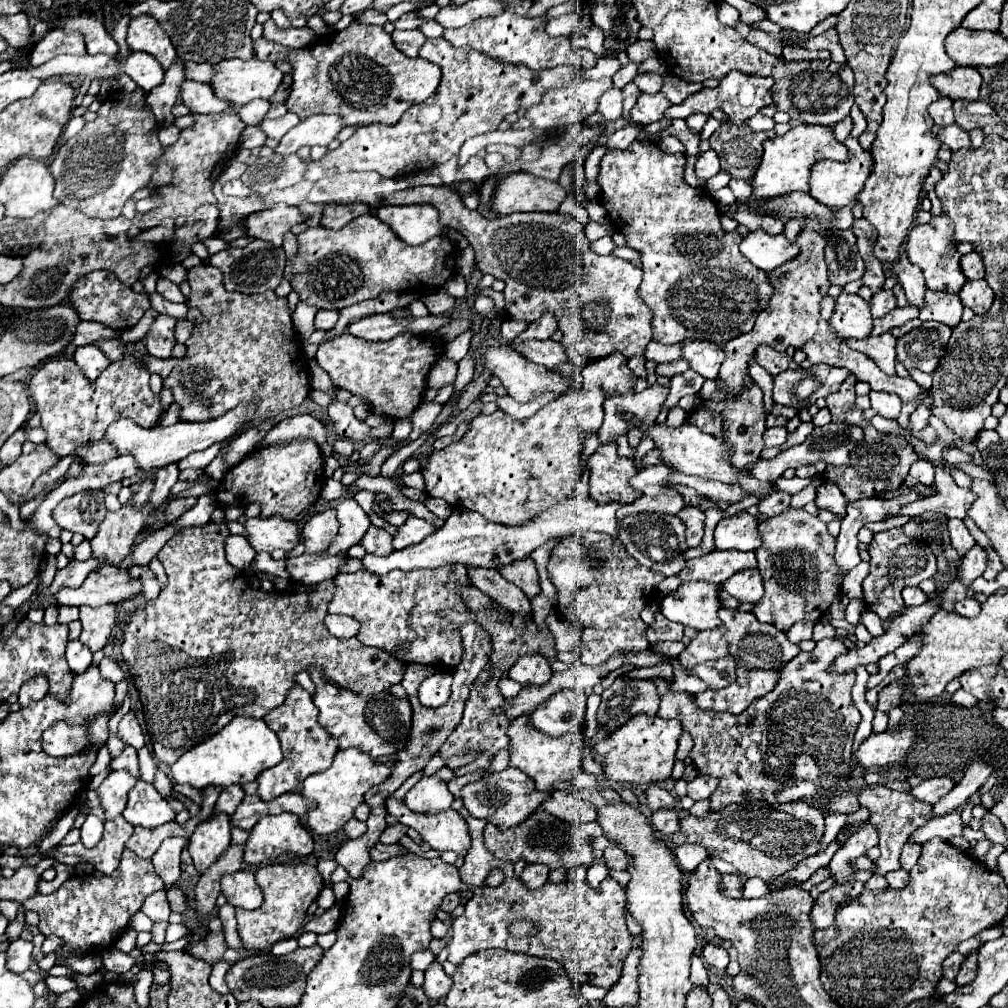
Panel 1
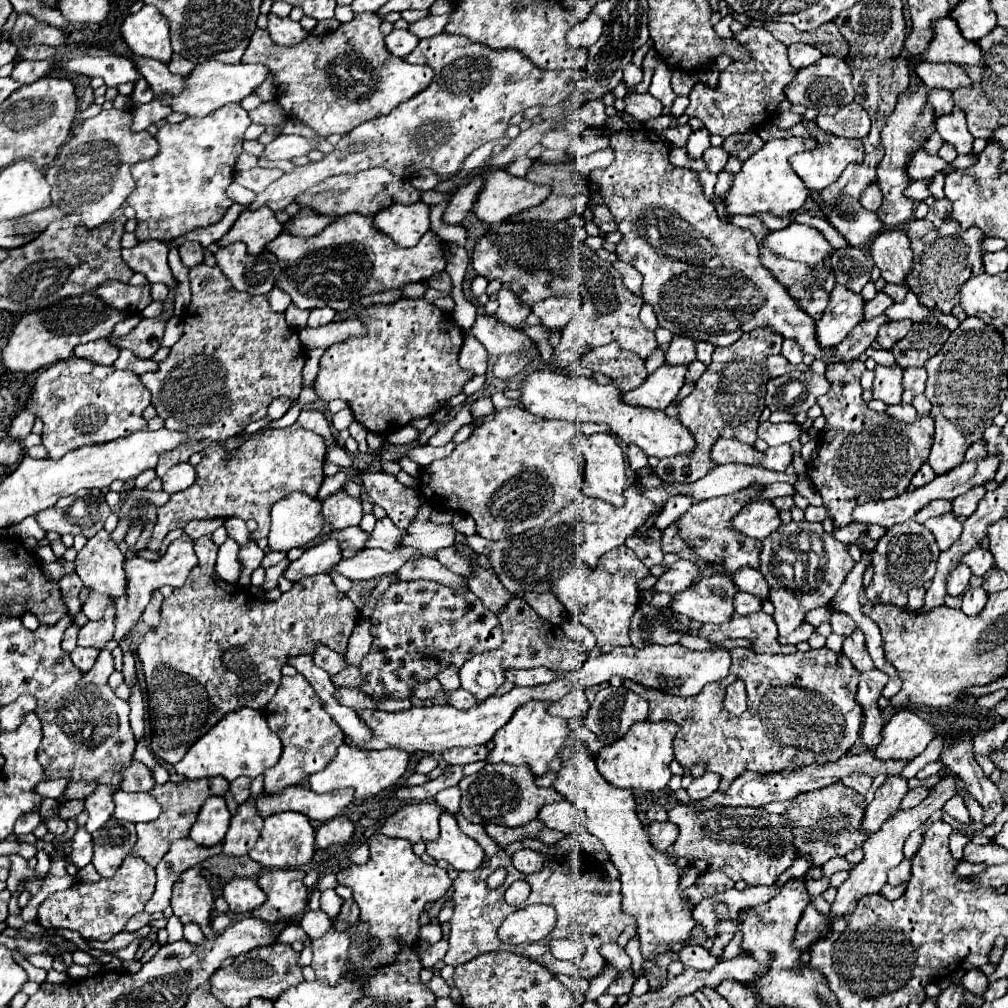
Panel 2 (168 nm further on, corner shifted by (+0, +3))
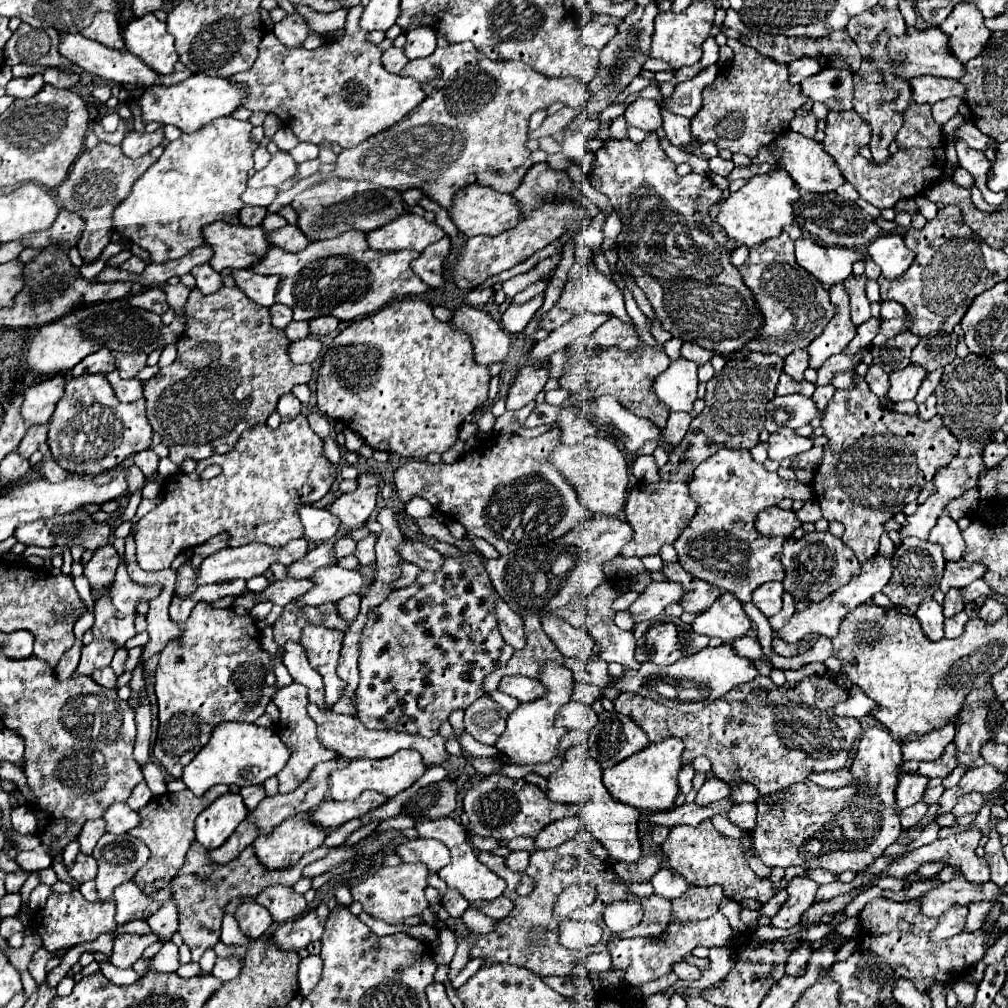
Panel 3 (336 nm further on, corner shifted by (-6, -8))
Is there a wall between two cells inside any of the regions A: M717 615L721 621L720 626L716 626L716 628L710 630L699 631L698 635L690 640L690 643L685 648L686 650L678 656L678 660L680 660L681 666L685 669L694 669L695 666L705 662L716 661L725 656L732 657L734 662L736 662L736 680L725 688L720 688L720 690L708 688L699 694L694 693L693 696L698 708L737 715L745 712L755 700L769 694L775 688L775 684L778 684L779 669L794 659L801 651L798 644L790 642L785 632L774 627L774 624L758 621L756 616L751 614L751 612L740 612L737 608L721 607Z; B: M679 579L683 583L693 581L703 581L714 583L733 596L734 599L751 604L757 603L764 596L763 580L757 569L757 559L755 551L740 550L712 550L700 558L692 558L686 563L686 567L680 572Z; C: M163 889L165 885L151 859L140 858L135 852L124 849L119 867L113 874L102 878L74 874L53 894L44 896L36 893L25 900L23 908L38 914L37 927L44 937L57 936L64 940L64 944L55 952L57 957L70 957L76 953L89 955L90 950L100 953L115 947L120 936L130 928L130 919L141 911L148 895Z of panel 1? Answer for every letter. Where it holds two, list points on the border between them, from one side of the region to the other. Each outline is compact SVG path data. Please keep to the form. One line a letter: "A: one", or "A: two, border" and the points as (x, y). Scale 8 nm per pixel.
A: one
B: two, border (756, 567), (736, 571), (719, 585)
C: one

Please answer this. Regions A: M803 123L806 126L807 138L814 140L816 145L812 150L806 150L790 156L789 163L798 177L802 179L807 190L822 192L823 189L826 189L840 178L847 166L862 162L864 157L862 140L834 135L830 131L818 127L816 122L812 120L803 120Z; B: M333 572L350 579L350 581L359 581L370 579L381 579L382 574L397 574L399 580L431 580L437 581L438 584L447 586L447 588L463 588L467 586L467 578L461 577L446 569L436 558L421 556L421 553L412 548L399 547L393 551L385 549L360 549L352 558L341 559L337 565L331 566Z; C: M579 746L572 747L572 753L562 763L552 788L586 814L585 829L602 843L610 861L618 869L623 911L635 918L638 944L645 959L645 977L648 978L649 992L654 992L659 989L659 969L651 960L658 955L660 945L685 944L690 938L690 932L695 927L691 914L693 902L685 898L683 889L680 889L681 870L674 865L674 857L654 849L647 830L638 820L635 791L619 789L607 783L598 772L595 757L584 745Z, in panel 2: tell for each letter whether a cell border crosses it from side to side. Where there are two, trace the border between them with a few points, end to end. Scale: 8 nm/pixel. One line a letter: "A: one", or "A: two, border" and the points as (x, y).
A: one
B: two, border (421, 556), (409, 559), (397, 573)
C: one

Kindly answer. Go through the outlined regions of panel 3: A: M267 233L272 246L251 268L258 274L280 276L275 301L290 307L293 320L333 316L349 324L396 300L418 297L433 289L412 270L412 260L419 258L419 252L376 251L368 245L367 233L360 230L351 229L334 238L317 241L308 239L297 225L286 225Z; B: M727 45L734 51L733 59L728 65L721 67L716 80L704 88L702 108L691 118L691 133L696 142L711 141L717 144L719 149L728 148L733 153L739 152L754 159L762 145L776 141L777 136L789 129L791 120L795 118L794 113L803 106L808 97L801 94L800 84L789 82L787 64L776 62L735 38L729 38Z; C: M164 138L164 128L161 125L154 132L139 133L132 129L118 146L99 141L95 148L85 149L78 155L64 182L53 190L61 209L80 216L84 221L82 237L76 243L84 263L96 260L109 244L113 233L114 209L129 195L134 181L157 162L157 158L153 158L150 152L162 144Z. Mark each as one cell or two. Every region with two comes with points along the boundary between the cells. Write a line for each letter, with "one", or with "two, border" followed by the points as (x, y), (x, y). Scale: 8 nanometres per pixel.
A: two, border (310, 240), (305, 247), (298, 251), (287, 251), (277, 245), (272, 245)
B: one
C: two, border (121, 144), (121, 151), (129, 157), (136, 158), (149, 153)

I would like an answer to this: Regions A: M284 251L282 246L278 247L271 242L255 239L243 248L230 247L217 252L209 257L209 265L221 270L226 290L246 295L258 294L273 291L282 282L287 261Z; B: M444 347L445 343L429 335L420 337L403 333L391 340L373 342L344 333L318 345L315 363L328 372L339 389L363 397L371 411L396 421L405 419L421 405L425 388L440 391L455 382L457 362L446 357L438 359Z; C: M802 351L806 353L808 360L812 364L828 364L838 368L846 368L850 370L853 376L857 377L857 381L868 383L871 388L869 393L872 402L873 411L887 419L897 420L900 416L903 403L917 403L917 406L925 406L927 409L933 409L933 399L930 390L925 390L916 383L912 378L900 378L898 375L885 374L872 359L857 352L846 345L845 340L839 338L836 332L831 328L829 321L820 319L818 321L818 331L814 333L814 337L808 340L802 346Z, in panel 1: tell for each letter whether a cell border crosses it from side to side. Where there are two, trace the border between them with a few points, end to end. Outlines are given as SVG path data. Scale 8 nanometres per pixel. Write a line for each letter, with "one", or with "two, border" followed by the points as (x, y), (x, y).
A: one
B: two, border (437, 358), (426, 374), (426, 387)
C: two, border (871, 390), (894, 393), (902, 403)

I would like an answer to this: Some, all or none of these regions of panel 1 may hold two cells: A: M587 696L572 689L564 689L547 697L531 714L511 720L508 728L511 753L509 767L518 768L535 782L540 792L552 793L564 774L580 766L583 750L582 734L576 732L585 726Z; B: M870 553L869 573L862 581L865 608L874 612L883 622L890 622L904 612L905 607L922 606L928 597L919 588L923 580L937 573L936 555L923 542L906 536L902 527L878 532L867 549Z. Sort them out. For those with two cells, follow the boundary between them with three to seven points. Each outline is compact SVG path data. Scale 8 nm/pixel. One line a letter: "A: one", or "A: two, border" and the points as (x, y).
A: two, border (527, 715), (527, 722), (546, 735), (559, 737), (572, 731), (575, 732)
B: two, border (917, 585), (906, 585), (901, 590), (900, 594), (905, 606)

